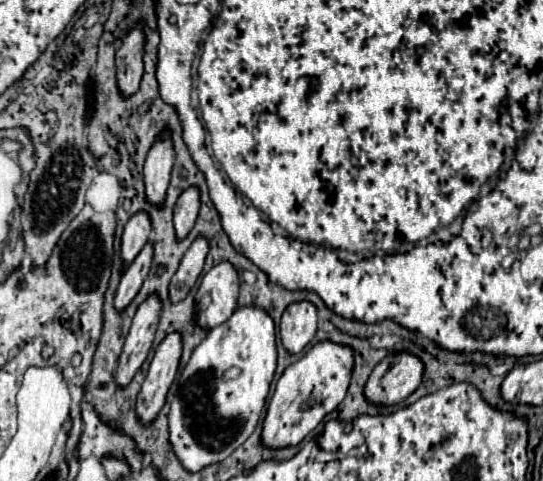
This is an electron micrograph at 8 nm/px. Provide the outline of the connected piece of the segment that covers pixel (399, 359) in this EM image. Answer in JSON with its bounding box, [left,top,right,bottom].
[365,351,423,405]

